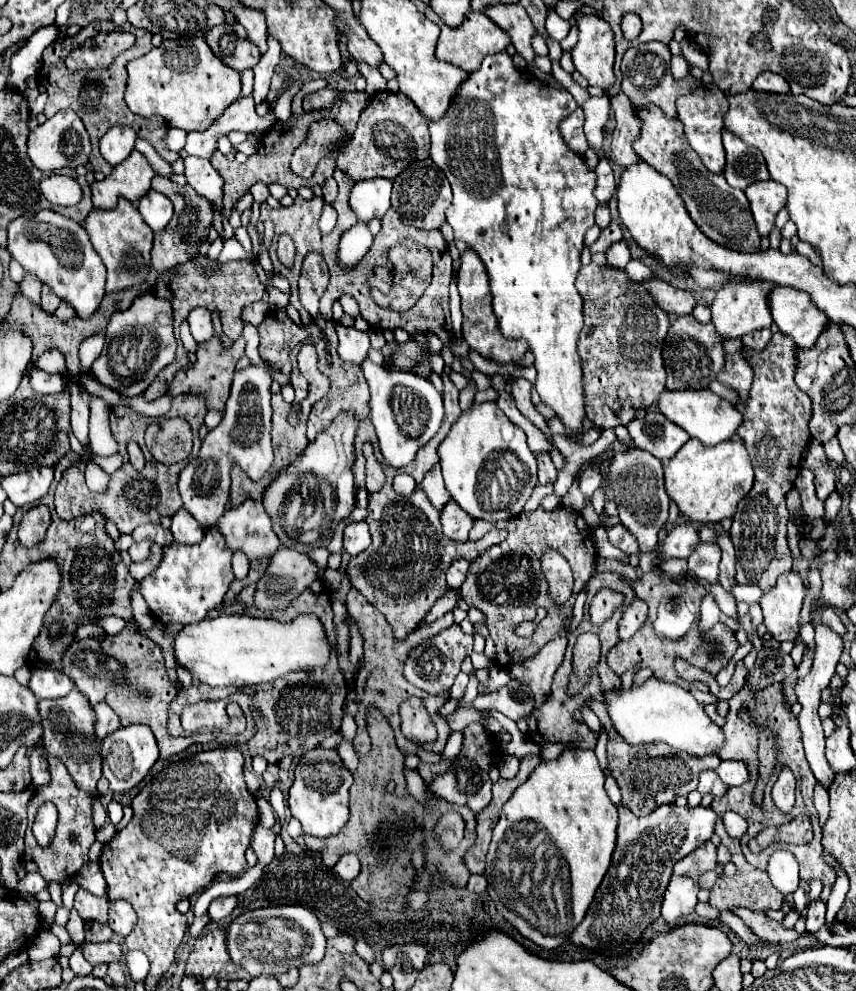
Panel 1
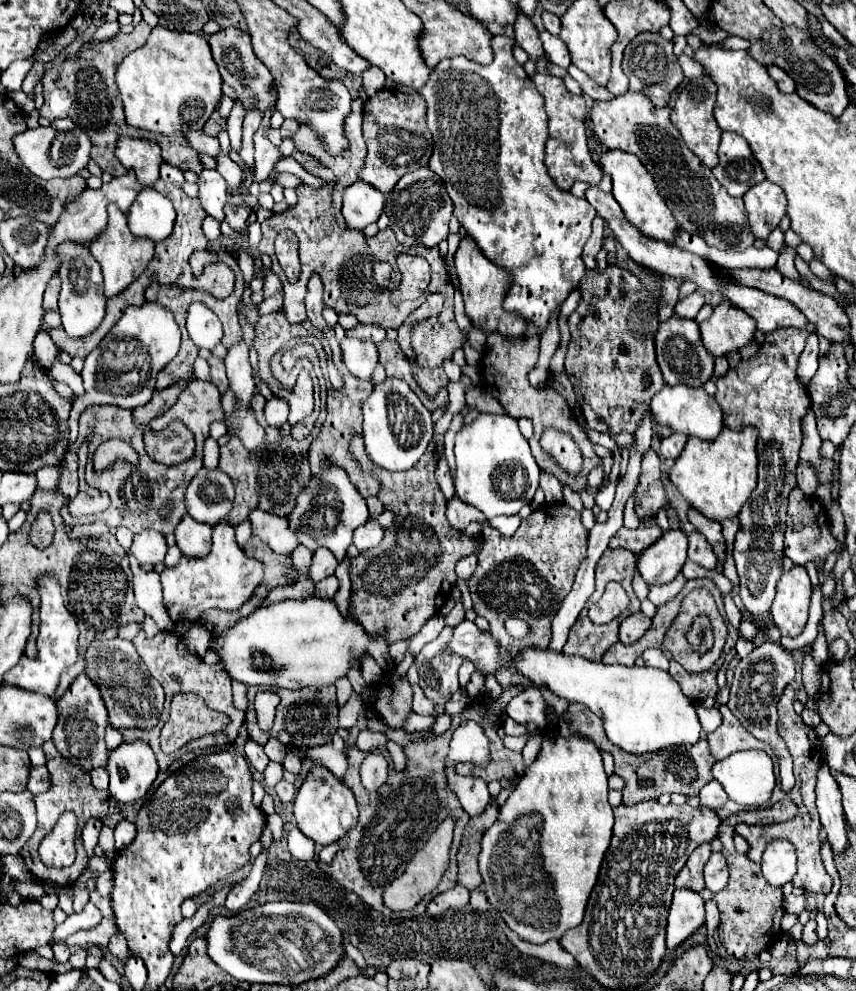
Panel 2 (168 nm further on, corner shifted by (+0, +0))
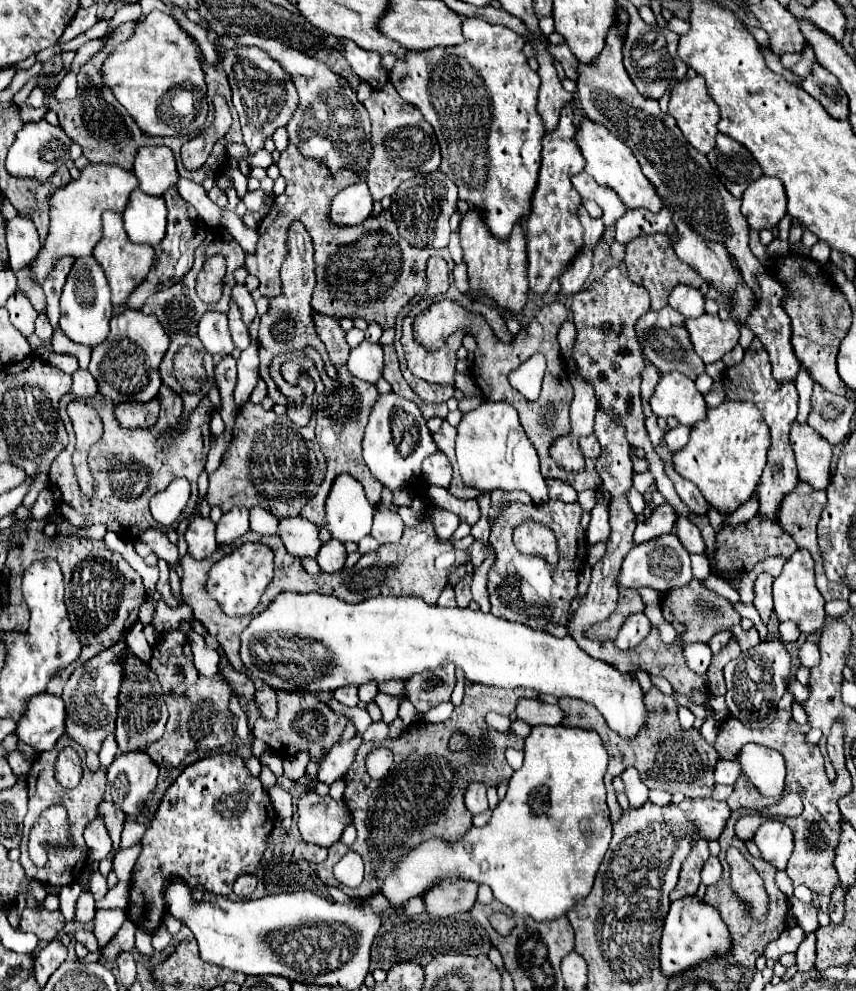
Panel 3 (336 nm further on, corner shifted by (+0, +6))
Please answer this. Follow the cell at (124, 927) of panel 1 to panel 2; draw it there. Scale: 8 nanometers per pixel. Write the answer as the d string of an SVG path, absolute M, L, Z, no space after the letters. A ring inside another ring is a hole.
M116 931L108 943L108 951L118 957L120 961L124 961L130 953L128 953L128 945L126 945L126 939L124 939L124 933L122 931Z

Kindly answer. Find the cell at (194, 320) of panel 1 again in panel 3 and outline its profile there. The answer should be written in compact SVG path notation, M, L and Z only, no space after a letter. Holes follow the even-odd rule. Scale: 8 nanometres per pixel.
M208 311L200 319L198 325L198 337L204 343L204 349L208 353L220 353L220 355L232 355L234 345L228 329L228 317L218 311Z

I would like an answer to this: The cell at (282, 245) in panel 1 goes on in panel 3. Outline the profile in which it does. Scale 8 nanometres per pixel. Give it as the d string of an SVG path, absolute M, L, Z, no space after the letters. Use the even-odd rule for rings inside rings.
M296 221L296 223L292 223L292 227L288 231L288 255L286 255L286 261L282 265L282 295L270 299L270 309L260 319L260 337L258 337L258 343L262 341L260 343L260 377L268 385L268 397L272 397L276 403L282 403L282 405L288 405L288 399L278 391L278 387L272 381L270 373L264 375L264 371L270 369L270 363L272 363L272 359L276 355L302 351L306 347L314 347L314 349L318 349L318 353L324 359L326 373L332 379L338 377L334 365L328 359L324 343L318 339L318 335L314 331L312 307L310 307L310 297L312 297L314 285L316 285L316 275L314 275L314 247L312 247L312 239L308 237L308 231L304 229L304 225L300 221Z

